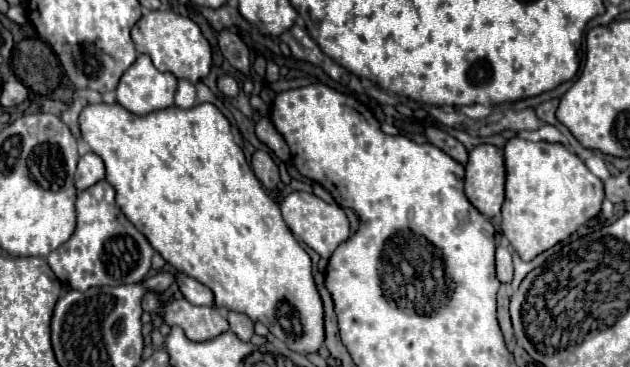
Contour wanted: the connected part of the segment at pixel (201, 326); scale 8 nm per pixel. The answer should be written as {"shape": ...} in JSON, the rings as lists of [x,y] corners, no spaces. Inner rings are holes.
{"shape":[[[148,292],[144,295],[142,299],[142,309],[144,312],[164,317],[168,325],[180,325],[190,341],[196,341],[196,343],[210,341],[210,339],[214,339],[214,337],[218,337],[218,335],[222,335],[222,333],[226,333],[230,329],[226,315],[222,311],[218,311],[216,307],[192,305],[186,299],[173,299],[173,301],[170,300],[163,304],[159,301],[158,295],[159,293],[157,292]]]}

